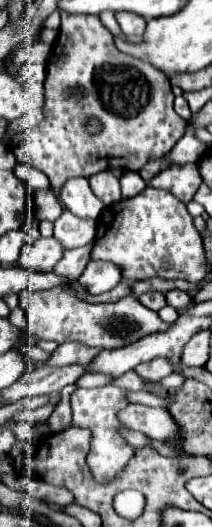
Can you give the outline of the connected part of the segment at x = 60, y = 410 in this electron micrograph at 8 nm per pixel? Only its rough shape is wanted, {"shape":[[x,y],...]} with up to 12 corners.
{"shape":[[76,385],[60,391],[62,401],[48,419],[50,431],[58,433],[70,425],[70,395]]}

